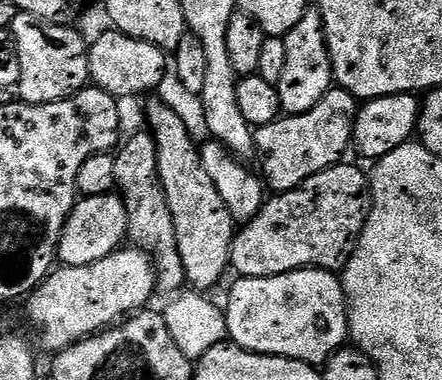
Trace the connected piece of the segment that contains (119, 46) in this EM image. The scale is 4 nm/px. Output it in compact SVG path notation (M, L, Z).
M113 30L104 34L95 44L89 45L90 79L97 87L103 88L115 98L138 96L141 92L150 92L158 88L168 76L168 56L162 49L132 38L128 34Z

